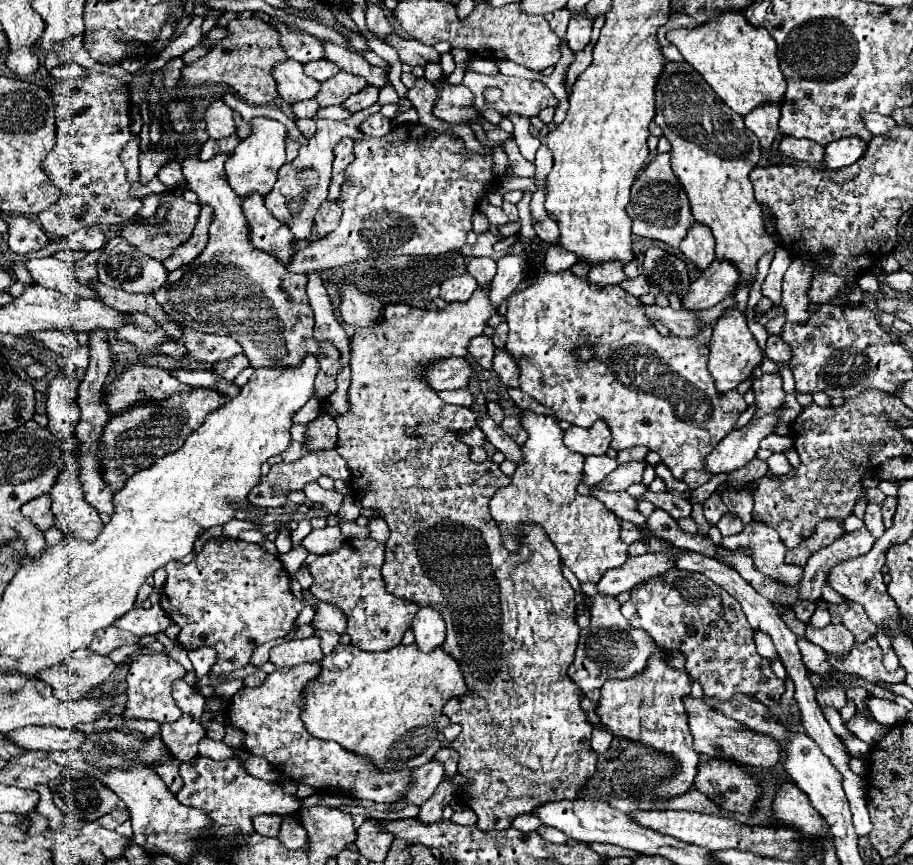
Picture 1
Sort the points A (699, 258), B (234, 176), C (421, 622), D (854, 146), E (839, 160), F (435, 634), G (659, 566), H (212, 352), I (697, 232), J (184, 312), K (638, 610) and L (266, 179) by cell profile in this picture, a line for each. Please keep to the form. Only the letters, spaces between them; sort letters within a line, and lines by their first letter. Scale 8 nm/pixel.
A I
B L
C F
D E
G
H
J
K

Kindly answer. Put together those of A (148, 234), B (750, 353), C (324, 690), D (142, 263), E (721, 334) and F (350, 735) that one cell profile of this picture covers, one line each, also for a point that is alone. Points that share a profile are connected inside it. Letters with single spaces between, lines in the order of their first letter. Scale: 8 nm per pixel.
A
B E
C F
D

